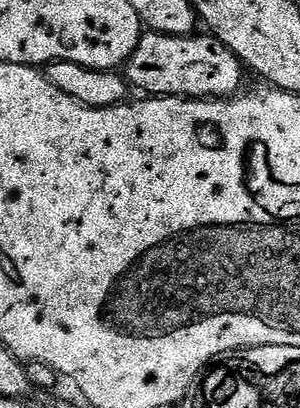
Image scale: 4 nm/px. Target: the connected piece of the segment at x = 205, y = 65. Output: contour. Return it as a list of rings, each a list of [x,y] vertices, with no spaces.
[[[146,31],[129,59],[128,83],[132,87],[134,84],[135,87],[142,88],[145,91],[142,93],[153,98],[179,96],[190,100],[204,100],[234,95],[242,87],[241,60],[216,36],[197,35],[164,36],[161,32]]]

